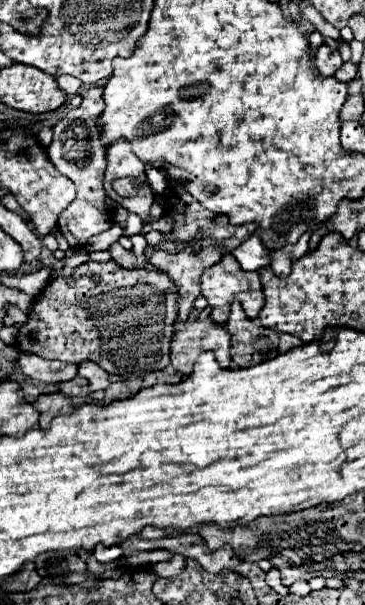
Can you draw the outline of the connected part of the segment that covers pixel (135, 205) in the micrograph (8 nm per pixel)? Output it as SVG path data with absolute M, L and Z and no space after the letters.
M145 189L145 191L141 191L141 195L135 195L135 197L131 197L131 199L117 197L117 201L119 201L123 207L127 207L127 211L133 211L133 213L137 213L141 219L145 219L145 217L149 215L149 209L151 209L153 201L155 201L155 195L153 195L151 189Z

